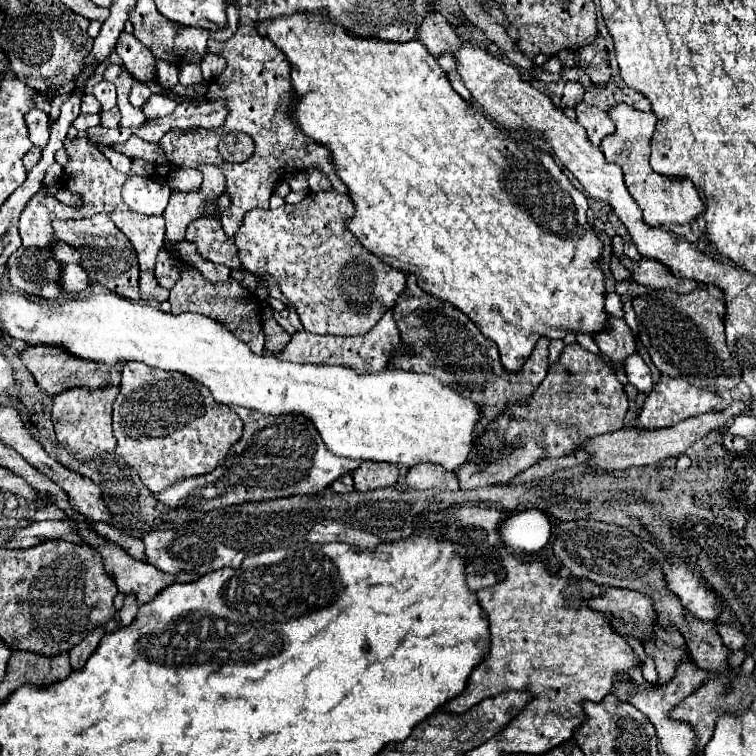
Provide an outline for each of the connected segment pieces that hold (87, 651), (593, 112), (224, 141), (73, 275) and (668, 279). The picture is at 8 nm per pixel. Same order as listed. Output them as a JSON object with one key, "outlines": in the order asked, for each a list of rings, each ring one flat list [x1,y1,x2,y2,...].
{"outlines":[[[98,628,98,630,92,632,90,636,86,636,76,648,72,648,72,652,68,652,72,670,80,670,80,668,84,668,86,660,88,660,88,658,92,656,92,652,98,648,98,644,100,644,100,640,102,640,104,634,106,634,104,628]],[[582,102,574,110,578,114,578,122,584,126,586,132,598,132,598,146,600,146,604,136,608,136,616,130,610,116,602,110,598,110,596,106,588,106,588,104]],[[228,132,220,138,218,150,228,162,248,160,248,156,252,156,254,152,254,140,246,132]],[[66,264,62,266,60,272,60,286,70,290,70,292,84,292,88,286,88,272,84,272,84,268,80,268,78,264]],[[614,236,612,240,612,250,614,254,620,258,620,262,632,272,632,278,646,286,646,288,654,288,654,290,672,290,678,294,688,294,690,290,698,288,698,282,692,282,688,278,674,278,668,268,664,268,664,264,656,262,656,260,630,260,624,256,622,252,622,238]]]}

